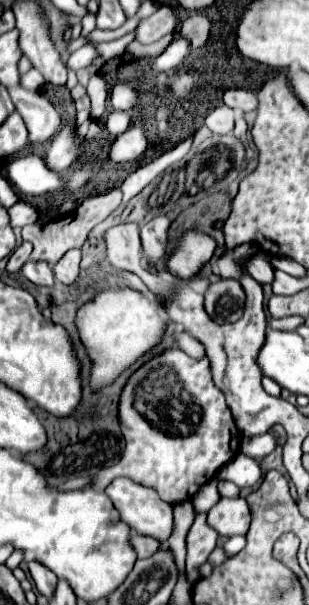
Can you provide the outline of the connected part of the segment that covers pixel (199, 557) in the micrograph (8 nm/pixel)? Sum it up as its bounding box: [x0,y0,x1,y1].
[186,515,216,585]

